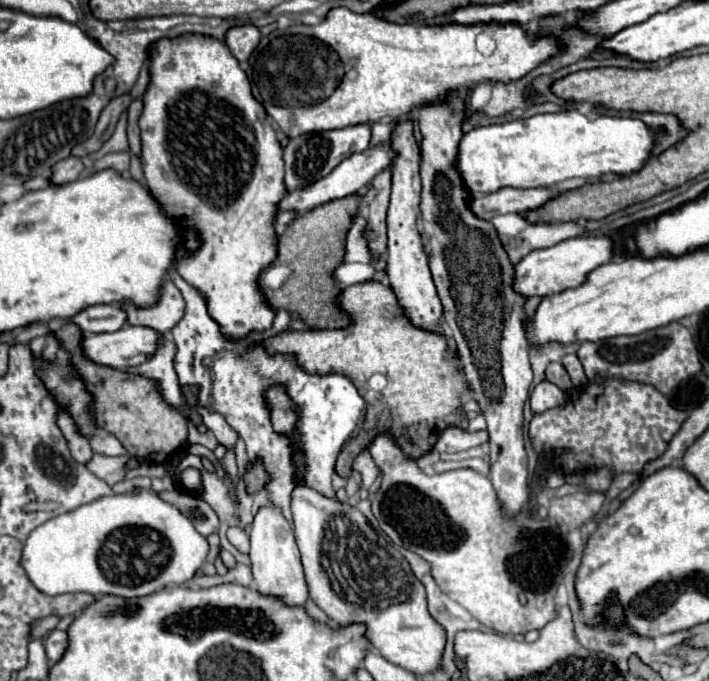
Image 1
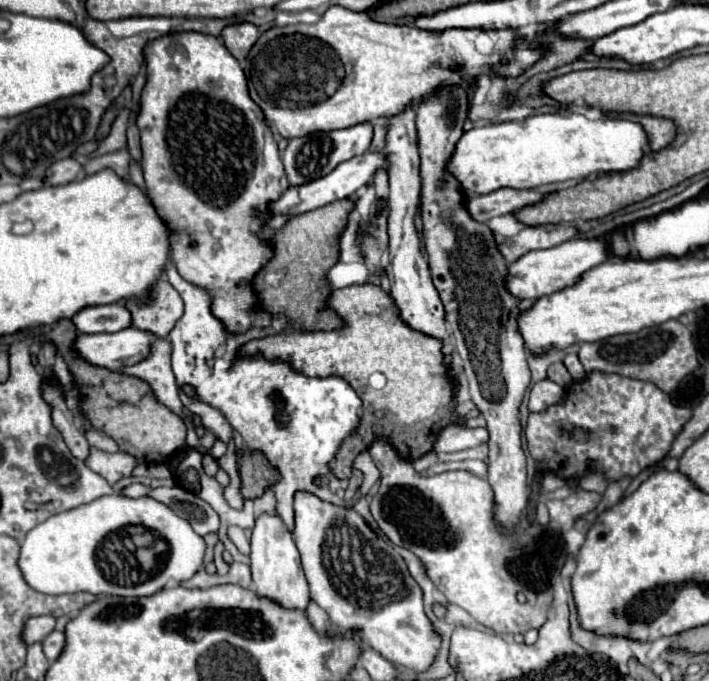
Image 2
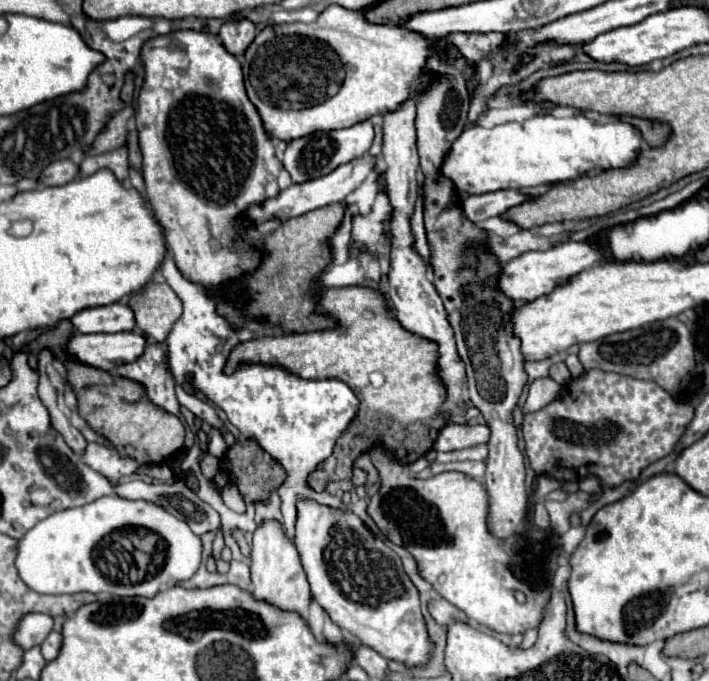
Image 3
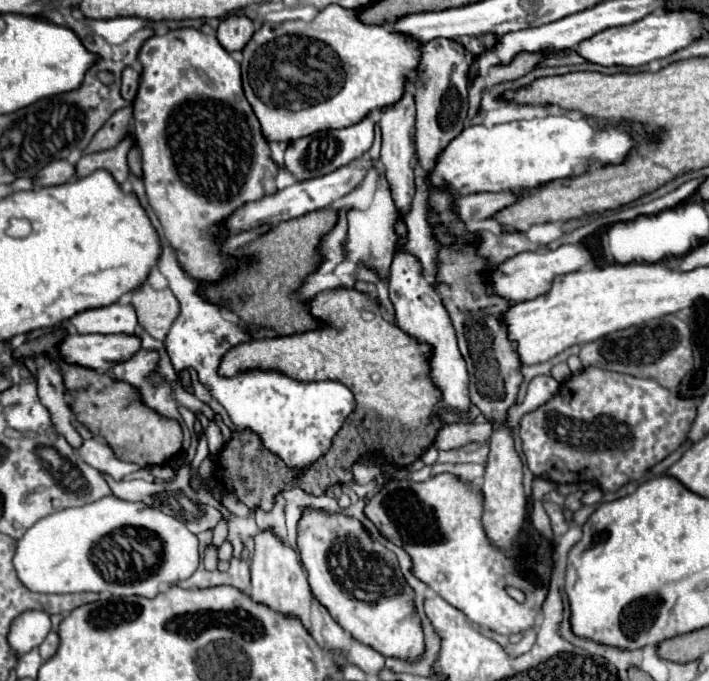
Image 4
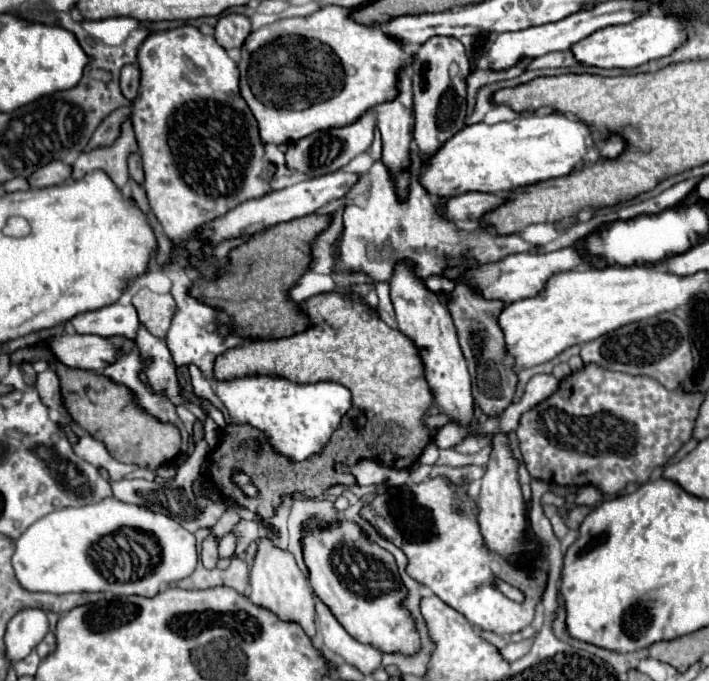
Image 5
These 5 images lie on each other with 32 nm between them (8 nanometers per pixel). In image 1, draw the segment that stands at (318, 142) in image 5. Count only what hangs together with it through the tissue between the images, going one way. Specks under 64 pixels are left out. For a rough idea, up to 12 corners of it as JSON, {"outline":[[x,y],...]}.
{"outline":[[368,124],[302,134],[284,148],[302,190],[370,144]]}

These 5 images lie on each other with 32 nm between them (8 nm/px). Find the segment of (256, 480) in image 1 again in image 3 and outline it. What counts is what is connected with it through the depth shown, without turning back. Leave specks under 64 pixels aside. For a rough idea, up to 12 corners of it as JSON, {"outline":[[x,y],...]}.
{"outline":[[236,442],[232,460],[244,502],[266,500],[284,470],[258,444]]}

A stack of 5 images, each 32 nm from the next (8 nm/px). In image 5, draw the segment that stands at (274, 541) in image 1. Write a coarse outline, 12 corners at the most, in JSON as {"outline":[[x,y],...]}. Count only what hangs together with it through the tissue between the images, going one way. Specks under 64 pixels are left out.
{"outline":[[272,536],[256,540],[250,600],[314,638],[314,592]]}

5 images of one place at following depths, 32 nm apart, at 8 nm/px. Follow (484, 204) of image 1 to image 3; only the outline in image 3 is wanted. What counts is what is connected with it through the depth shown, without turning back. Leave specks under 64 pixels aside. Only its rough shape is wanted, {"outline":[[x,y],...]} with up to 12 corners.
{"outline":[[538,114],[466,128],[440,172],[472,222],[518,190],[626,168],[622,120]]}

